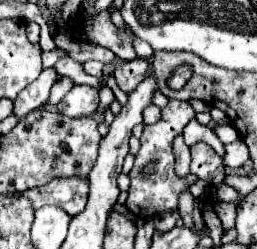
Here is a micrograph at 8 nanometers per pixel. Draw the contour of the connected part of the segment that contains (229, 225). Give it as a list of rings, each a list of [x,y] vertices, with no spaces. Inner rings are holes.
[[[239,201],[236,202],[218,202],[214,207],[218,217],[220,218],[223,229],[229,230],[235,228],[235,220],[237,216],[237,207]]]

